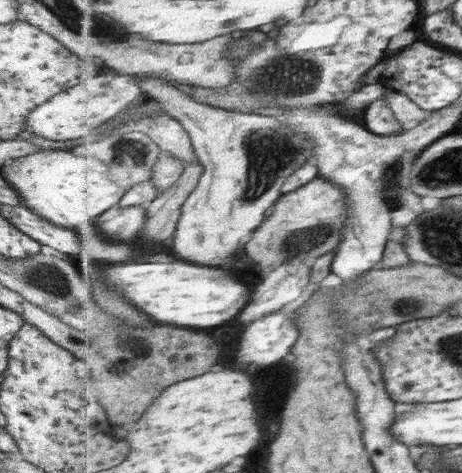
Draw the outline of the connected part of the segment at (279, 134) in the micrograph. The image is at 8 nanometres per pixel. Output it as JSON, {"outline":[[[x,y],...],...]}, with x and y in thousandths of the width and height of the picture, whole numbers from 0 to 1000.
{"outline":[[[307,165],[307,171],[299,167],[299,178],[305,180],[314,201],[320,209],[331,209],[351,224],[351,233],[381,249],[394,260],[394,266],[403,273],[403,279],[411,285],[413,302],[426,326],[426,334],[442,349],[444,362],[437,366],[431,389],[426,397],[416,404],[416,410],[407,416],[407,423],[398,429],[394,438],[394,457],[387,465],[383,488],[377,497],[377,512],[372,524],[381,533],[385,545],[398,545],[407,554],[424,554],[424,558],[437,558],[442,562],[481,562],[485,567],[500,567],[498,558],[506,554],[506,537],[524,529],[532,514],[541,512],[548,503],[548,493],[567,476],[576,465],[576,444],[589,440],[600,427],[602,416],[608,410],[610,395],[619,391],[619,383],[628,381],[643,359],[649,359],[665,342],[686,351],[688,340],[682,332],[682,304],[665,290],[665,283],[641,279],[628,264],[619,258],[602,254],[602,247],[593,245],[563,245],[563,241],[537,241],[513,235],[494,235],[481,228],[465,228],[450,220],[439,220],[422,214],[416,203],[407,201],[398,192],[398,184],[377,184],[368,178],[355,173],[353,169],[329,169],[329,165]]]}

